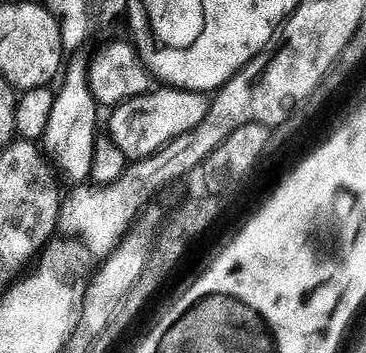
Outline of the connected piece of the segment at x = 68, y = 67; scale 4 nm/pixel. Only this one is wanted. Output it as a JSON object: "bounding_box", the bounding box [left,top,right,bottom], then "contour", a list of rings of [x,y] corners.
{"bounding_box":[41,41,100,185],"contour":[[[88,41],[70,52],[65,63],[63,83],[56,94],[53,113],[50,114],[49,125],[41,143],[45,155],[52,166],[62,175],[80,185],[90,180],[93,157],[95,156],[95,142],[99,138],[97,119],[100,110],[96,99],[88,85],[88,73],[91,59],[97,47],[94,42]]]}

